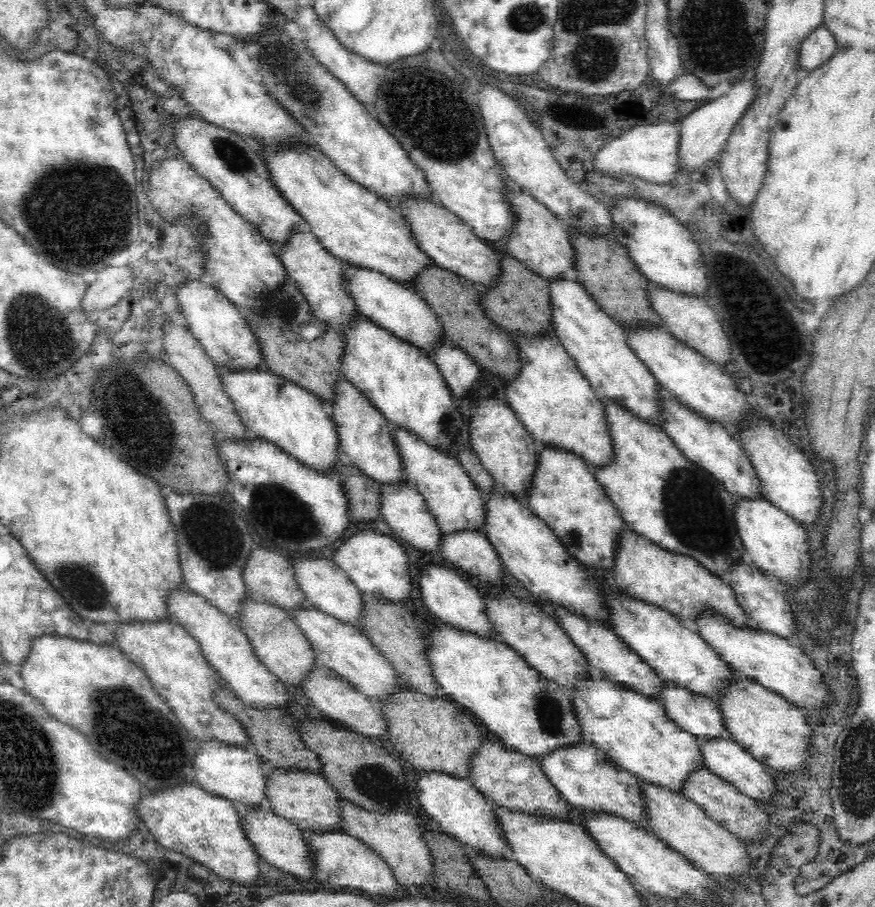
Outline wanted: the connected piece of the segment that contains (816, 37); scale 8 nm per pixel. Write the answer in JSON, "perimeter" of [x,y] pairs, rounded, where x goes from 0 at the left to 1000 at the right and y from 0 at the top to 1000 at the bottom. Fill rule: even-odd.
{"perimeter":[[[937,26],[918,45],[913,53],[913,73],[917,80],[939,73],[957,55],[957,47],[944,28]]]}

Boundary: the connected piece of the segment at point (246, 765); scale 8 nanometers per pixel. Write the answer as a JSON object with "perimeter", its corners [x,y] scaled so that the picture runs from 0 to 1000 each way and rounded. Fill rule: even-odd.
{"perimeter":[[[227,817],[222,836],[223,860],[235,873],[253,878],[270,889],[302,890],[304,882],[304,851],[298,836],[286,825],[262,821],[254,817]]]}

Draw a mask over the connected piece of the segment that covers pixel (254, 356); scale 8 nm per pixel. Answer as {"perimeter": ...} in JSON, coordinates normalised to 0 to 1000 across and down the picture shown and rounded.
{"perimeter":[[[231,309],[211,310],[200,319],[200,330],[203,330],[207,346],[217,355],[218,368],[226,374],[229,381],[249,406],[305,407],[301,399],[301,390],[297,387],[294,370],[286,364],[286,358],[275,347],[272,337],[258,330],[253,321]]]}

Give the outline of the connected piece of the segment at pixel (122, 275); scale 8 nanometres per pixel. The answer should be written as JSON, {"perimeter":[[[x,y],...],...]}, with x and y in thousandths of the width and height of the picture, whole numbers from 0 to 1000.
{"perimeter":[[[146,293],[121,294],[119,300],[112,302],[112,311],[103,313],[98,319],[98,326],[94,330],[93,336],[98,345],[107,347],[110,343],[118,343],[127,337],[134,336],[152,316],[153,304]]]}

